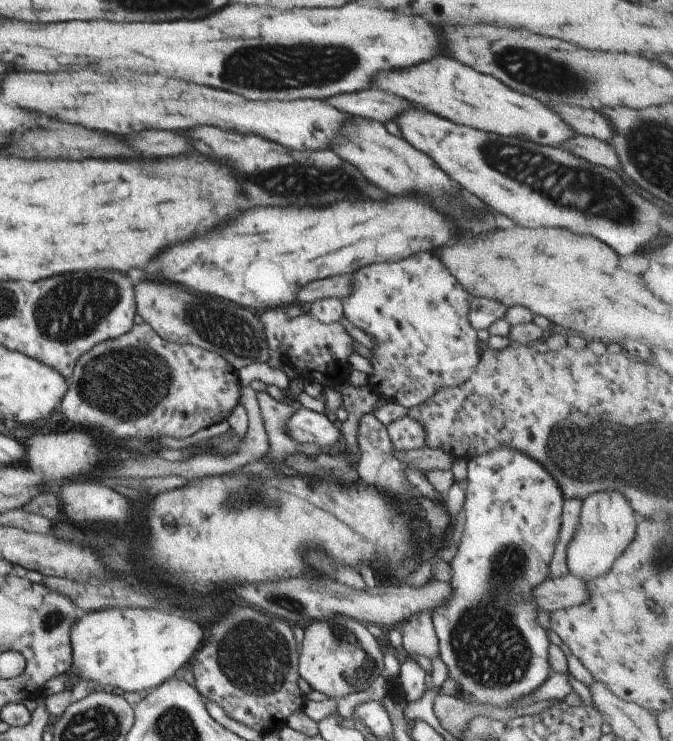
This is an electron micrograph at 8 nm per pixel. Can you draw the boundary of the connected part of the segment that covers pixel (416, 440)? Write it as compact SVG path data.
M406 414L386 426L386 432L395 450L412 450L426 445L423 426Z

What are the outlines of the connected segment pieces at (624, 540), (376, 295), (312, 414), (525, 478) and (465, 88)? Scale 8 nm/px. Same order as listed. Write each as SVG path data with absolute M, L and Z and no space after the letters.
M599 492L587 496L579 510L577 528L565 548L568 572L574 576L581 576L586 581L603 576L611 568L613 560L633 540L633 534L635 534L635 516L629 510L627 502L623 502L623 498L617 496L617 492Z
M419 252L399 262L369 264L351 274L351 294L340 299L342 314L376 341L371 356L366 358L371 364L367 384L385 403L393 402L409 409L433 396L439 388L459 386L469 380L480 354L475 345L477 330L467 320L467 298L469 294L429 252Z
M303 407L295 410L285 422L285 432L299 444L313 444L327 451L337 449L339 430L323 413Z
M497 446L495 450L489 450L487 454L479 454L479 456L469 459L462 487L464 489L463 514L465 514L465 522L463 522L463 530L461 530L459 542L457 542L457 552L451 558L451 578L449 578L451 592L449 592L447 600L443 602L443 606L439 604L433 612L430 612L435 636L437 636L438 656L447 668L447 676L459 686L459 690L463 694L459 696L459 699L474 702L475 704L499 706L499 708L513 708L513 706L510 706L512 702L519 700L521 696L525 696L529 692L533 692L535 688L539 688L549 678L552 671L548 664L547 632L535 620L537 614L535 608L537 606L531 600L531 590L537 584L541 584L545 578L551 576L548 566L557 541L557 533L559 532L563 498L561 498L559 486L547 474L547 470L541 468L541 464L531 460L527 454L521 454L515 448L507 448L507 446L503 446L503 448Z
M433 58L433 62L421 62L421 66L409 68L409 72L401 70L393 74L379 74L377 88L393 92L405 100L409 98L411 104L423 106L425 110L451 122L493 132L499 136L523 138L541 146L561 146L565 140L576 134L545 103L519 94L503 86L495 78L483 76L473 68L449 58Z

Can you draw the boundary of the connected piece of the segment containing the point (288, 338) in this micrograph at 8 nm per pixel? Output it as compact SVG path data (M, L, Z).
M286 308L264 310L259 316L270 352L281 356L284 362L304 383L317 382L322 387L337 388L348 382L351 370L348 356L353 352L353 338L345 332L339 321L322 323L309 315L289 317Z

